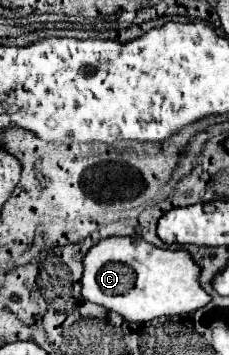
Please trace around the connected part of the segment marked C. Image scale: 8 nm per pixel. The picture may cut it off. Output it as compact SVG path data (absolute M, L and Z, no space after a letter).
M111 236L99 240L89 252L83 256L83 280L81 280L81 298L87 302L99 304L111 312L117 312L127 322L149 322L161 316L189 314L203 308L211 296L199 288L199 268L191 260L187 250L163 250L151 246L145 240L133 240L129 236Z

